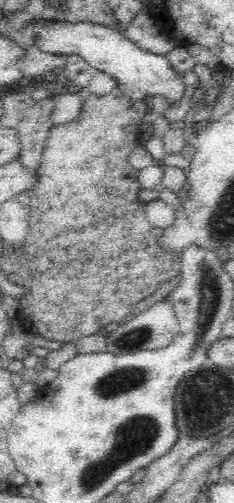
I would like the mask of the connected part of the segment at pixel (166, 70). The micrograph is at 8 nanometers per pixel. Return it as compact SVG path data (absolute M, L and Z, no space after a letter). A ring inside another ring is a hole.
M44 20L36 28L36 44L39 49L49 54L69 56L76 54L83 57L89 65L113 79L119 81L122 89L145 94L145 100L153 96L162 96L169 106L175 106L185 96L187 86L183 76L177 72L165 55L155 54L137 46L130 38L125 38L122 31L94 22L50 22Z

